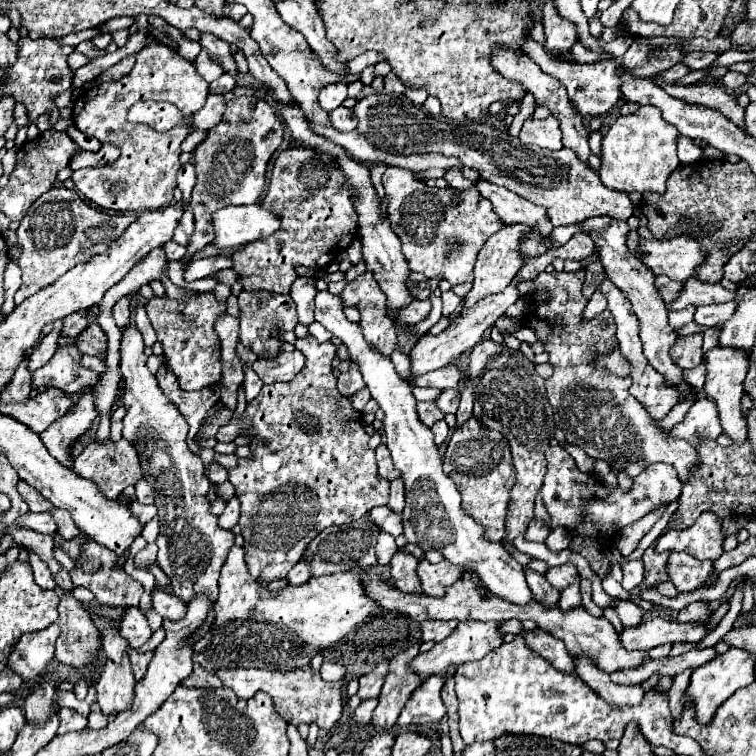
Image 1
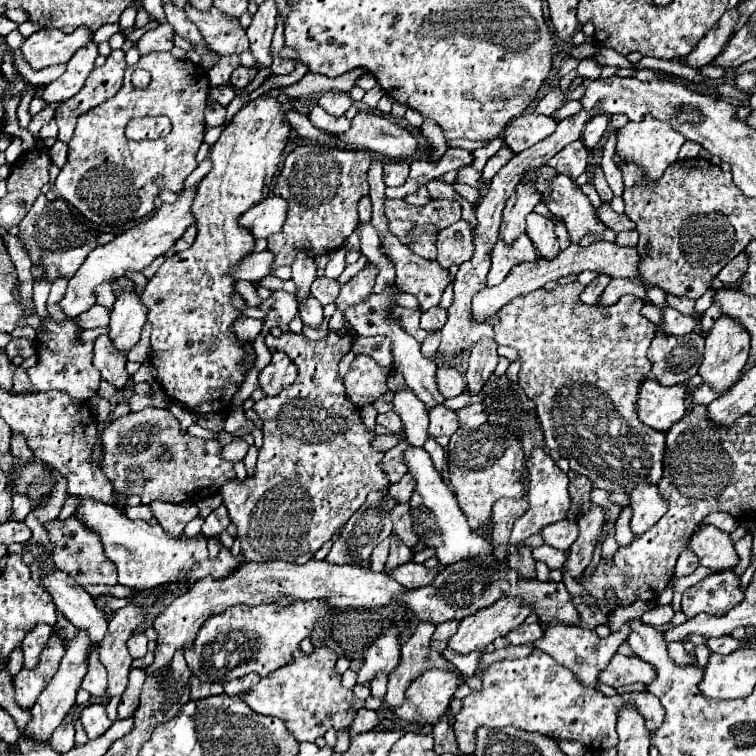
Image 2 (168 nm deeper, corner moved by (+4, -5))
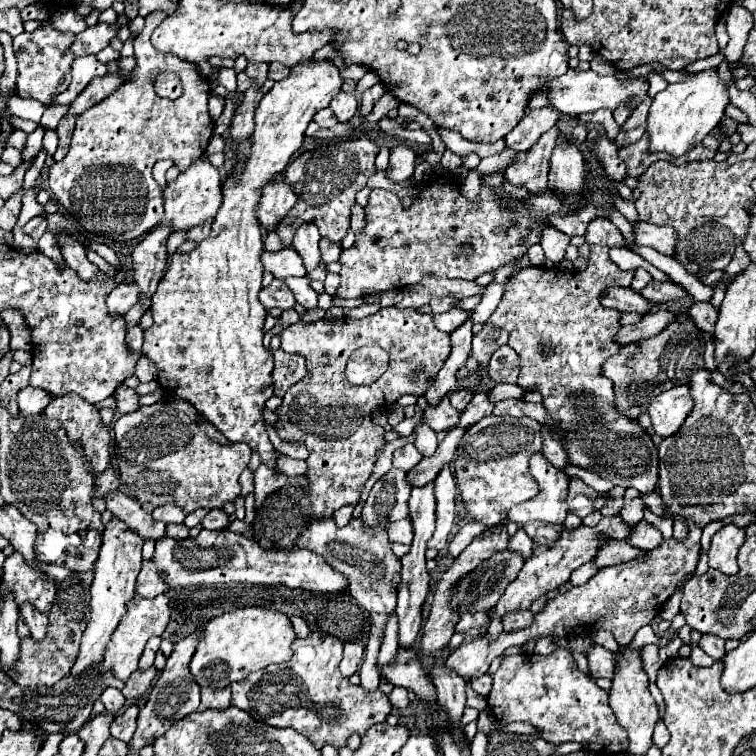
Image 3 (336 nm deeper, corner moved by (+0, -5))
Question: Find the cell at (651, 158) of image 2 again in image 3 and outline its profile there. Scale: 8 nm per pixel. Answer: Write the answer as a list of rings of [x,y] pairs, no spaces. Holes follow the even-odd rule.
[[[710,67],[696,75],[690,75],[682,83],[669,84],[656,95],[648,113],[650,149],[666,151],[672,157],[684,155],[692,145],[700,143],[720,123],[728,103],[728,83],[720,79],[718,67]]]

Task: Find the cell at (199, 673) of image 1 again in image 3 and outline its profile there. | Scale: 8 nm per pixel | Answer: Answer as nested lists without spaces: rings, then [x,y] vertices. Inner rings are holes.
[[[230,687],[226,689],[202,689],[202,709],[218,709],[224,711],[230,707]]]

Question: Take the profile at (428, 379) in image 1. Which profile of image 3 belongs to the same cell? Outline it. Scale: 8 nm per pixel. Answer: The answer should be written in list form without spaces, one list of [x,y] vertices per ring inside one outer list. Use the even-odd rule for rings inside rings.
[[[458,391],[458,393],[454,393],[454,395],[450,395],[450,403],[454,405],[454,409],[458,409],[458,411],[464,411],[466,409],[466,405],[470,403],[470,399],[472,399],[472,393],[468,393],[468,391]]]

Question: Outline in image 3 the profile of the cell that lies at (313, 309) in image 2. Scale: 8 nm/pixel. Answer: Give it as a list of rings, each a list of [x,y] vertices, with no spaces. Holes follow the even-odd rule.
[[[288,277],[284,283],[288,285],[288,289],[294,293],[296,301],[298,301],[302,307],[306,307],[306,309],[314,309],[314,307],[316,307],[318,293],[310,287],[310,279],[308,279],[308,277],[302,277],[302,279]]]

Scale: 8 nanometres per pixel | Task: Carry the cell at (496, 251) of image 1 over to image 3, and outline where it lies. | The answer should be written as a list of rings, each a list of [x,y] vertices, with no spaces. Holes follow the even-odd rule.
[[[552,127],[550,131],[542,133],[538,143],[528,151],[526,159],[512,163],[506,169],[506,179],[512,185],[524,185],[530,193],[538,193],[548,187],[548,163],[550,153],[556,147],[556,139],[560,135],[558,127]]]

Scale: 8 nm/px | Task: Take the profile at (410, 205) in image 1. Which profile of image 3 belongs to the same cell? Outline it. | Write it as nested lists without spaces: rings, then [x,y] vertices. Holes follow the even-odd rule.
[[[398,145],[396,149],[392,149],[390,153],[390,165],[386,169],[388,177],[396,183],[412,179],[414,173],[414,163],[416,163],[416,153],[412,147],[406,145]]]

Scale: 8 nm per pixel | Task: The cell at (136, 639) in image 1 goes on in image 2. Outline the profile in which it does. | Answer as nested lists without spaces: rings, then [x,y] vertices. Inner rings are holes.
[[[134,633],[134,635],[130,635],[130,639],[128,639],[126,645],[128,645],[130,655],[134,659],[138,659],[138,657],[144,657],[146,655],[146,643],[148,643],[148,639],[146,639],[144,633]]]

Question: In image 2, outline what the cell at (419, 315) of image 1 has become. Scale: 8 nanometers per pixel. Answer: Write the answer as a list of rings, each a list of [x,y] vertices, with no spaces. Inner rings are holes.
[[[432,307],[432,309],[424,311],[420,317],[420,327],[426,331],[442,329],[442,323],[446,323],[446,309],[442,309],[442,307]]]

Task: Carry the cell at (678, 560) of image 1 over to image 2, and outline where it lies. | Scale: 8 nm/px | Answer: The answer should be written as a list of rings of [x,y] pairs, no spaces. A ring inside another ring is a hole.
[[[722,571],[708,575],[700,583],[688,587],[682,595],[682,611],[686,617],[694,617],[698,613],[724,615],[730,607],[742,601],[742,589],[738,587],[740,579],[734,571]]]

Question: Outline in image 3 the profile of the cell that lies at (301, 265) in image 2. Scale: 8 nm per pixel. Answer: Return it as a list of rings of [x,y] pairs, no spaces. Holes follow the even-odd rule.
[[[302,223],[294,235],[292,247],[298,251],[298,255],[304,259],[306,269],[312,271],[320,263],[320,249],[318,249],[320,233],[314,223]]]

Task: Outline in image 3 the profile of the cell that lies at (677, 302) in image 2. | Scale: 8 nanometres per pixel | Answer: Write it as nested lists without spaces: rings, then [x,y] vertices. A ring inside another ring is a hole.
[[[696,303],[690,309],[690,317],[700,331],[708,333],[714,339],[714,325],[718,319],[718,309],[714,309],[710,303]]]

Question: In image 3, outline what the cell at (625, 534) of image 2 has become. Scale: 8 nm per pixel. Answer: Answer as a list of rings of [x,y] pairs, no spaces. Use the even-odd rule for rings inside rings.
[[[636,497],[634,501],[626,503],[624,509],[620,511],[620,517],[626,519],[626,523],[638,523],[640,519],[644,519],[644,501]]]

